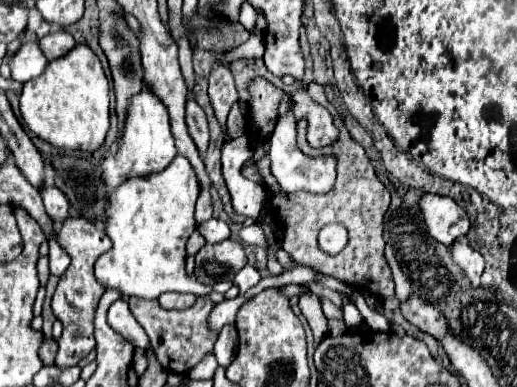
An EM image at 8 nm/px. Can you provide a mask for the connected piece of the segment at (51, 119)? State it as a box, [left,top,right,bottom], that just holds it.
[21,45,109,151]

